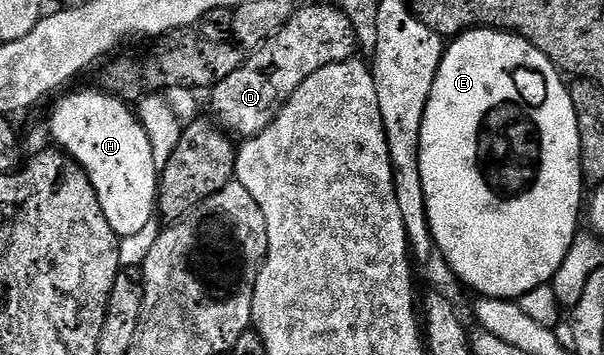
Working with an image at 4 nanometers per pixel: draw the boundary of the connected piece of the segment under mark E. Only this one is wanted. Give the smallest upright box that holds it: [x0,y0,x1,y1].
[419,28,583,301]

